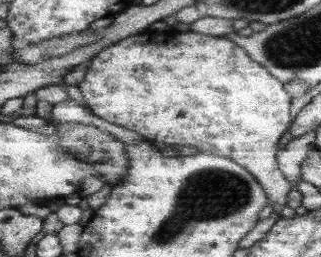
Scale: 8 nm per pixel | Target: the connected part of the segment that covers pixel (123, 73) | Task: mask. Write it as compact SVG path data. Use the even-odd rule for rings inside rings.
M175 29L169 32L155 32L147 30L146 32L133 35L119 43L106 48L99 56L91 61L87 75L84 81L79 84L79 88L86 98L89 108L95 114L103 117L113 124L123 128L141 133L149 138L149 141L164 142L167 145L183 144L195 146L203 153L212 153L219 156L226 156L239 164L242 164L249 172L252 172L259 182L266 188L270 200L274 202L274 212L279 215L279 220L289 204L289 192L294 189L292 182L288 179L286 172L283 172L280 164L281 140L287 134L287 130L292 127L293 120L293 97L287 92L285 82L279 80L266 66L251 58L246 48L243 48L237 42L225 37L217 37L194 32L177 32Z

